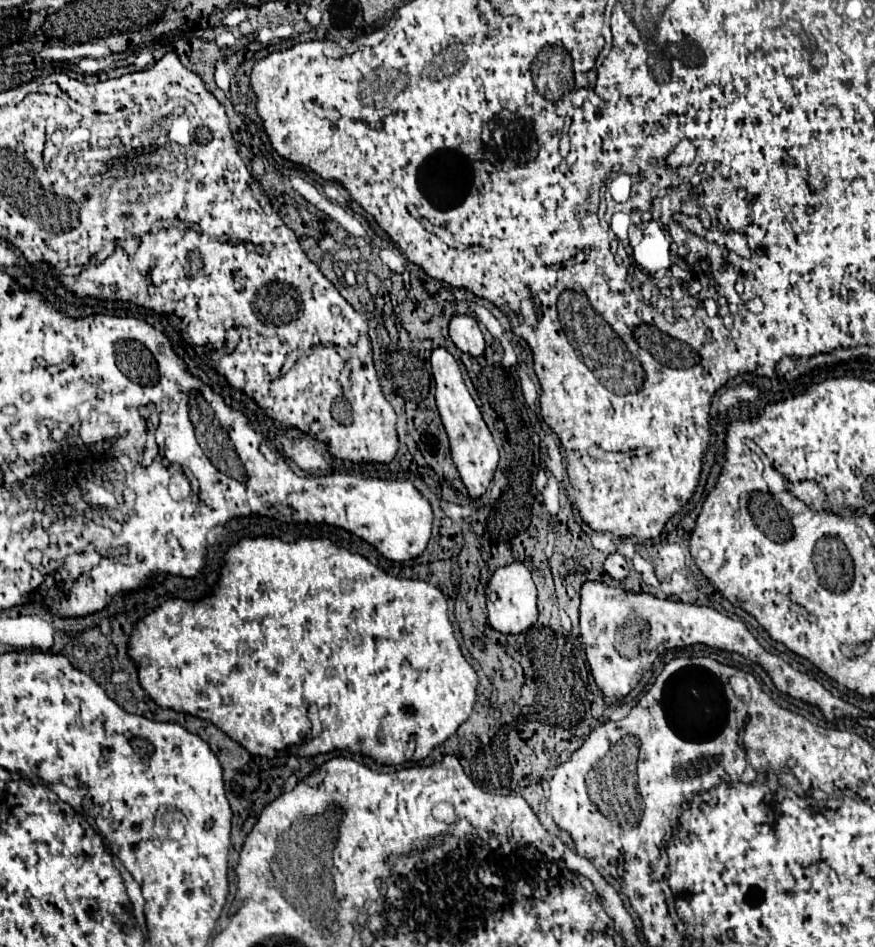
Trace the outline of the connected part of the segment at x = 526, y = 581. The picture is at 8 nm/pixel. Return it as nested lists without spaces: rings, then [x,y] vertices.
[[[513,562],[495,570],[489,586],[486,588],[487,622],[502,634],[521,634],[537,622],[537,588],[531,578],[531,572],[521,562]]]

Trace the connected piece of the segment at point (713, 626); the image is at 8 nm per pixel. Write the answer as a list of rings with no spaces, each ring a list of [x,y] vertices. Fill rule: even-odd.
[[[585,582],[581,586],[579,628],[581,628],[581,640],[585,644],[585,654],[591,664],[593,678],[599,690],[613,698],[625,698],[637,686],[641,674],[651,670],[655,658],[663,654],[663,650],[707,644],[719,650],[737,652],[761,664],[779,692],[819,706],[825,718],[835,718],[835,710],[839,710],[843,704],[815,678],[791,668],[783,658],[769,654],[765,648],[761,648],[741,620],[733,620],[707,606],[659,600],[647,592],[627,592],[623,588],[609,586],[603,582]],[[645,620],[649,624],[647,646],[645,646]]]

